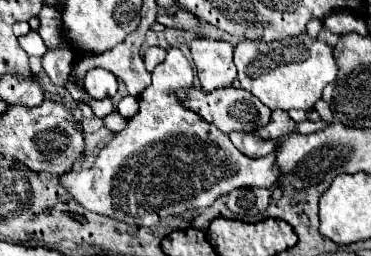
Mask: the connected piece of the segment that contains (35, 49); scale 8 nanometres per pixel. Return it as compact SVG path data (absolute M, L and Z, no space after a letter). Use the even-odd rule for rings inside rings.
M33 30L26 34L26 36L18 37L18 42L29 57L41 58L47 51L47 47L42 38L40 38L40 34Z

